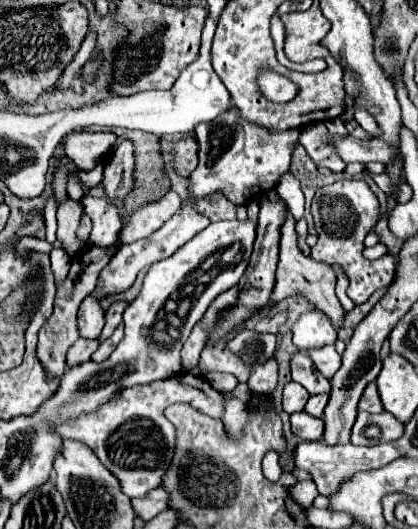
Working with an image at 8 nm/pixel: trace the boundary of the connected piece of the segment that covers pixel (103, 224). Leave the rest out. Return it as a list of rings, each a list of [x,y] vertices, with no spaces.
[[[84,198],[84,208],[88,218],[92,220],[88,246],[114,246],[122,228],[118,208],[104,198]]]

